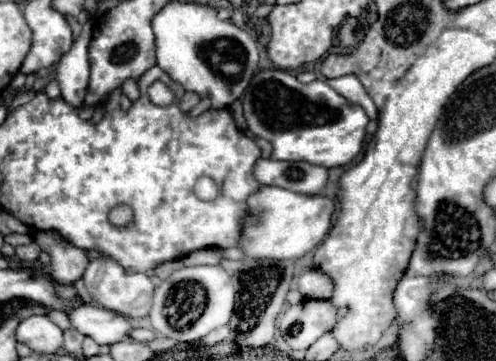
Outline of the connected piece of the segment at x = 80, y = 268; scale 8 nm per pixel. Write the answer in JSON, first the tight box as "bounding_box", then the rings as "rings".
{"bounding_box":[34,231,88,285],"rings":[[[38,231],[34,235],[34,241],[50,255],[50,273],[60,285],[72,285],[78,277],[82,277],[86,265],[88,265],[88,255],[84,249],[66,243],[56,231]]]}

